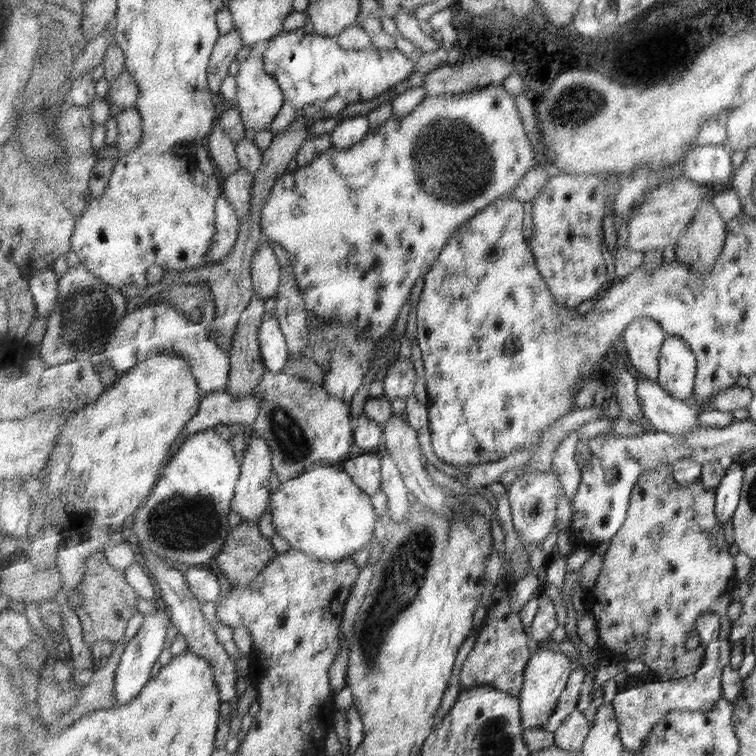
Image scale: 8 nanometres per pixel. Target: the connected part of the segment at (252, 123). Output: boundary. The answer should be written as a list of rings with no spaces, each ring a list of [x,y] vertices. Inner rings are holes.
[[[263,55],[251,56],[251,58],[249,57],[240,63],[240,68],[235,76],[239,86],[239,93],[237,93],[237,100],[235,100],[234,104],[241,111],[245,128],[253,130],[255,134],[257,134],[257,131],[261,131],[261,129],[271,129],[271,123],[278,117],[284,105],[285,93],[277,80],[275,80],[275,77],[265,70]]]

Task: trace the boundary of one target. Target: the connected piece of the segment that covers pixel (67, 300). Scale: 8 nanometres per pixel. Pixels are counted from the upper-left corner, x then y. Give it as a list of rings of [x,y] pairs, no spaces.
[[[77,264],[63,273],[58,281],[57,305],[47,320],[47,329],[40,343],[40,356],[49,366],[59,366],[76,360],[88,359],[93,354],[104,353],[107,338],[115,332],[117,324],[123,320],[130,307],[134,304],[127,302],[123,292],[108,286],[96,278],[85,265]]]

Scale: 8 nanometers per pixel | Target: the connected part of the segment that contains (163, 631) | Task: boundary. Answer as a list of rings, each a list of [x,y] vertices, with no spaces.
[[[165,604],[157,607],[155,614],[146,614],[138,633],[128,642],[123,652],[121,663],[116,671],[115,691],[118,697],[118,706],[125,706],[139,697],[139,694],[151,681],[151,670],[158,664],[159,656],[167,649],[167,626],[172,623],[171,613]]]

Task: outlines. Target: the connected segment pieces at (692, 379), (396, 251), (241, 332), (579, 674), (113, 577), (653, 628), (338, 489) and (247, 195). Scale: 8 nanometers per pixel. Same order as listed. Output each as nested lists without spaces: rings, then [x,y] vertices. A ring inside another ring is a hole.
[[[669,335],[662,346],[658,381],[673,397],[687,401],[694,396],[698,358],[680,336]]]
[[[503,85],[483,87],[482,89],[471,91],[463,95],[435,95],[427,97],[419,103],[417,108],[413,109],[412,113],[409,113],[405,117],[396,117],[392,115],[383,124],[373,127],[369,131],[367,137],[363,139],[362,143],[355,144],[347,150],[339,150],[334,146],[331,150],[327,150],[327,153],[323,154],[321,157],[315,158],[314,162],[304,166],[304,168],[300,167],[295,171],[289,171],[288,173],[283,174],[283,177],[280,177],[275,186],[273,186],[269,198],[267,198],[265,202],[266,204],[263,208],[261,227],[263,228],[263,233],[267,235],[267,238],[270,241],[277,242],[277,244],[280,244],[281,247],[287,250],[291,266],[293,266],[294,276],[296,278],[298,288],[304,298],[303,301],[305,301],[307,310],[312,311],[315,316],[325,316],[325,318],[339,320],[341,324],[351,324],[351,326],[359,328],[359,330],[361,330],[365,336],[369,336],[369,338],[375,338],[375,340],[387,338],[391,334],[395,320],[399,318],[401,308],[403,308],[403,306],[405,306],[405,302],[409,300],[413,286],[417,284],[417,280],[419,280],[419,278],[425,278],[427,272],[430,272],[431,266],[433,266],[433,264],[435,264],[435,260],[440,257],[440,254],[443,252],[443,248],[445,248],[445,246],[447,246],[447,242],[451,240],[451,236],[453,236],[453,234],[457,234],[457,232],[463,229],[465,225],[470,221],[473,221],[473,218],[476,218],[480,213],[483,213],[483,210],[486,210],[487,206],[493,205],[495,200],[498,200],[498,198],[501,197],[507,198],[507,195],[511,194],[514,189],[517,189],[517,186],[520,186],[520,183],[524,180],[525,176],[531,170],[534,170],[537,167],[537,164],[540,163],[539,157],[536,156],[535,150],[533,150],[531,138],[529,138],[529,134],[525,132],[525,126],[523,126],[523,120],[521,120],[521,116],[519,116],[519,114],[521,114],[521,112],[519,112],[519,106],[517,106],[517,98],[515,98],[513,94],[509,94]]]
[[[256,295],[251,299],[249,306],[241,315],[239,323],[237,323],[237,330],[232,340],[232,349],[229,352],[229,359],[231,359],[229,384],[225,388],[233,397],[253,394],[253,391],[259,387],[259,383],[263,380],[263,374],[267,370],[263,355],[261,355],[261,341],[259,341],[259,326],[263,324],[265,312],[267,312],[265,299]]]
[[[574,664],[574,672],[569,678],[567,689],[563,692],[562,698],[555,708],[555,713],[539,728],[554,733],[565,722],[565,719],[577,710],[583,680],[585,680],[585,668],[578,668],[577,664]]]
[[[97,551],[87,559],[83,582],[78,590],[82,592],[85,598],[75,608],[75,613],[81,621],[86,645],[108,641],[109,647],[123,642],[131,616],[139,612],[137,610],[137,600],[141,597],[137,590],[133,586],[129,586],[129,582],[125,580],[124,570],[113,568],[107,562],[103,552]]]
[[[671,463],[661,464],[661,469],[651,469],[643,474],[635,485],[634,492],[630,500],[630,509],[628,510],[627,520],[622,526],[622,529],[610,540],[611,544],[604,554],[603,569],[597,578],[597,584],[584,593],[584,600],[588,605],[588,612],[593,614],[596,621],[599,643],[605,646],[610,654],[619,654],[633,661],[639,658],[644,663],[647,669],[657,675],[659,681],[670,681],[680,679],[696,673],[702,668],[704,658],[706,657],[706,646],[699,644],[695,650],[687,650],[687,640],[691,638],[691,632],[697,630],[698,619],[703,614],[715,613],[719,617],[720,638],[725,640],[730,639],[733,622],[728,617],[728,610],[731,603],[735,600],[735,590],[738,585],[739,578],[737,577],[737,568],[734,557],[733,545],[727,544],[725,540],[725,527],[721,525],[718,514],[715,513],[716,506],[716,489],[707,489],[701,481],[701,477],[693,483],[693,485],[681,485],[673,474],[673,465]]]
[[[325,462],[312,466],[299,478],[281,483],[278,489],[272,492],[269,504],[275,532],[285,538],[290,548],[307,553],[321,562],[340,561],[367,548],[373,540],[375,526],[379,522],[377,508],[371,504],[371,495],[353,481],[353,477],[343,466],[340,468],[337,464],[327,465]]]
[[[241,167],[228,178],[224,178],[222,189],[227,199],[235,206],[242,223],[242,220],[250,216],[251,204],[253,203],[254,175]]]

